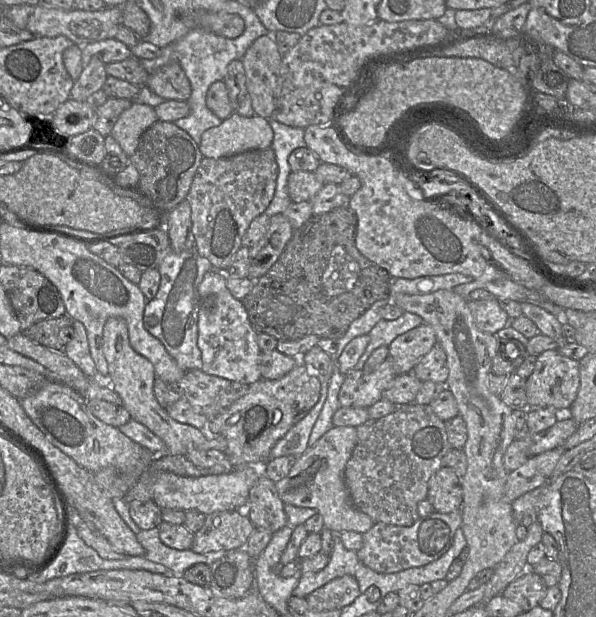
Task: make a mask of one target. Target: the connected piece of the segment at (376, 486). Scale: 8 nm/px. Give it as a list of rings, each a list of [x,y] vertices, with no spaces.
[[[409,403],[399,405],[398,408],[391,414],[378,419],[368,419],[365,423],[356,427],[357,443],[353,449],[352,455],[348,460],[344,479],[352,504],[363,513],[367,514],[374,523],[385,523],[389,525],[411,526],[420,517],[418,514],[418,503],[421,500],[427,499],[428,482],[431,476],[441,467],[445,466],[445,456],[450,451],[451,446],[448,442],[445,422],[441,420],[432,410],[429,404]]]

